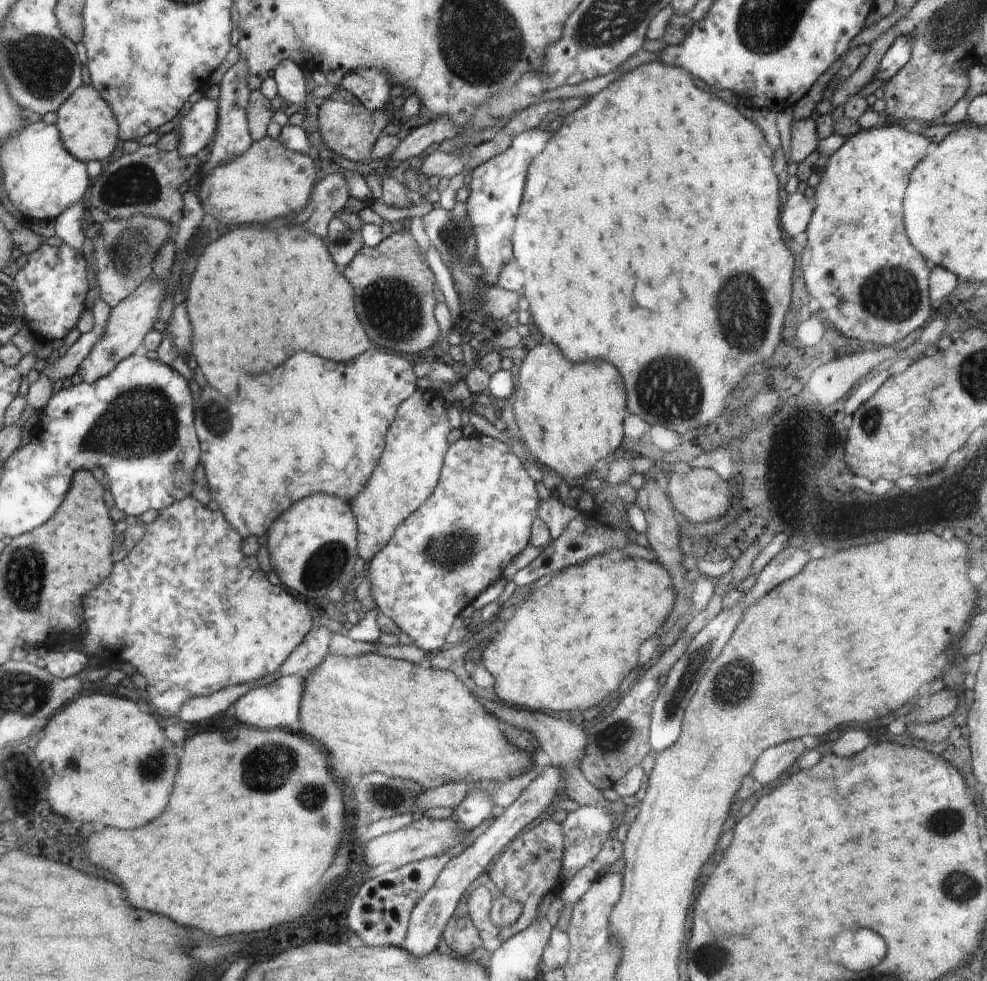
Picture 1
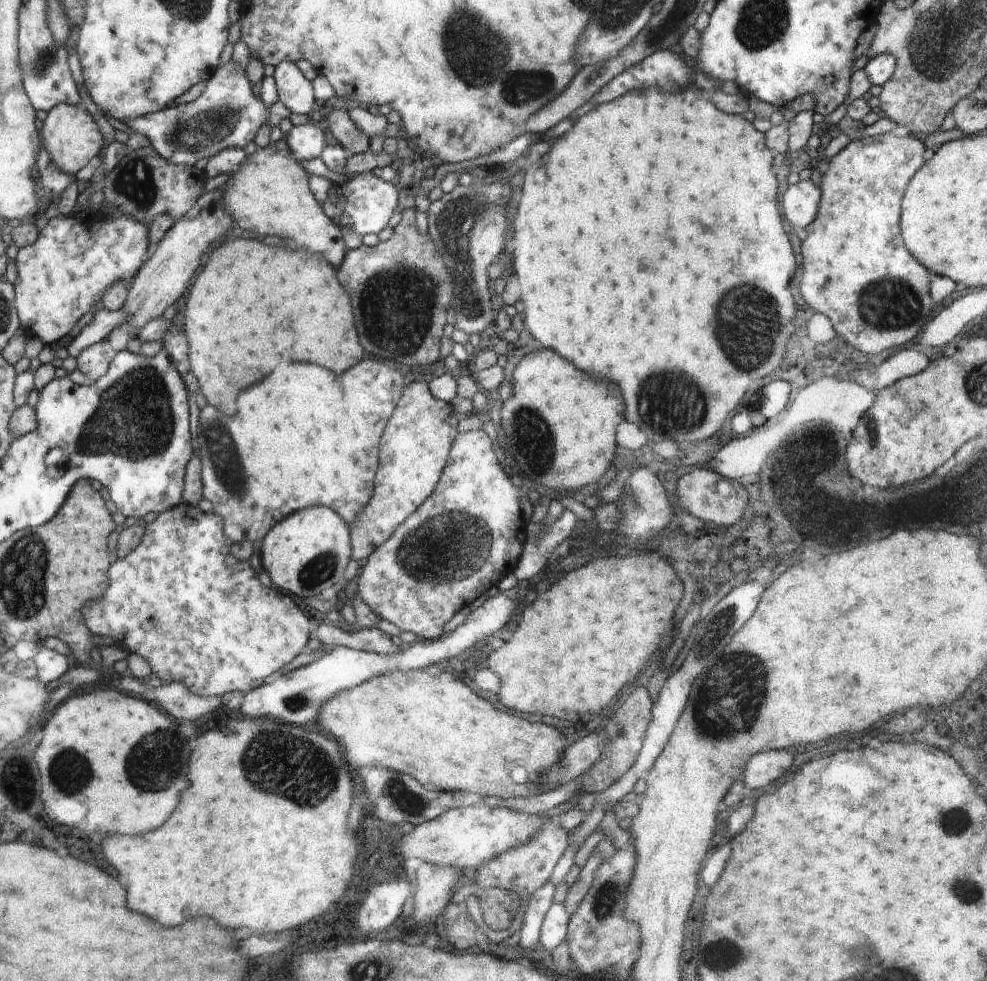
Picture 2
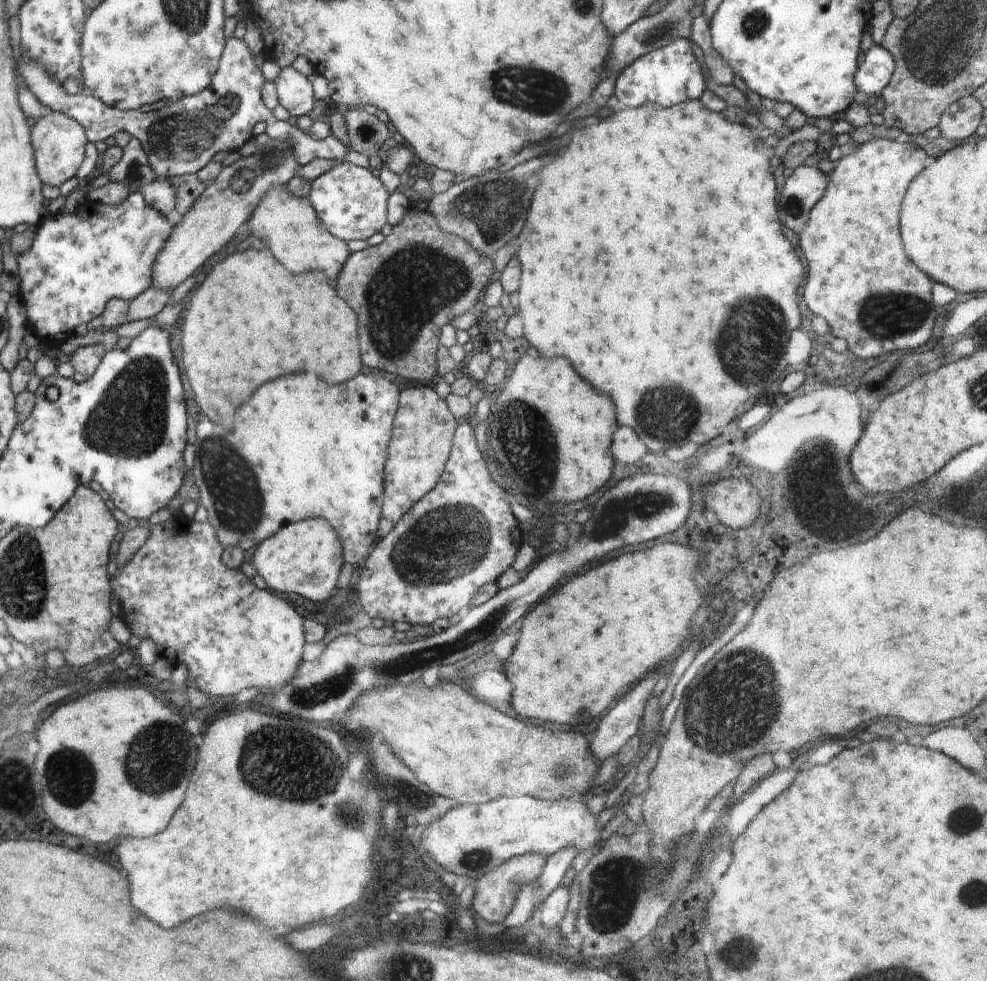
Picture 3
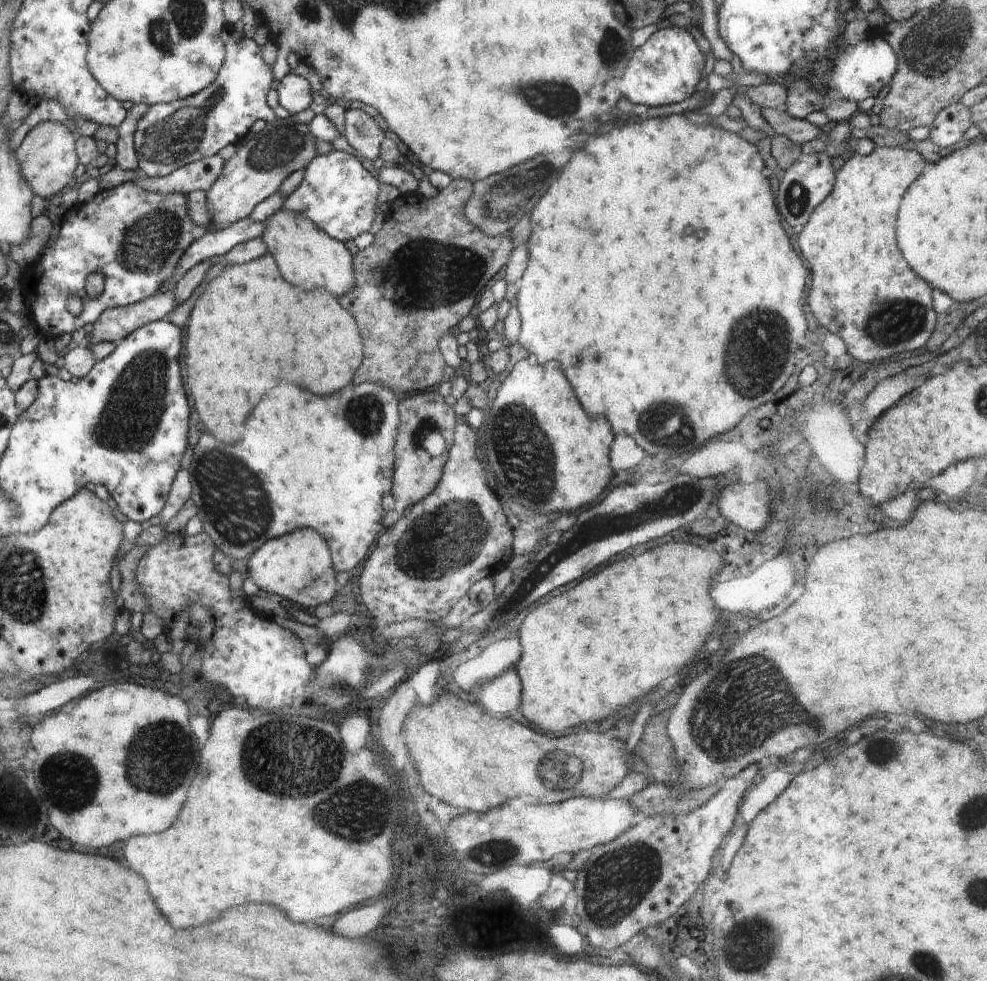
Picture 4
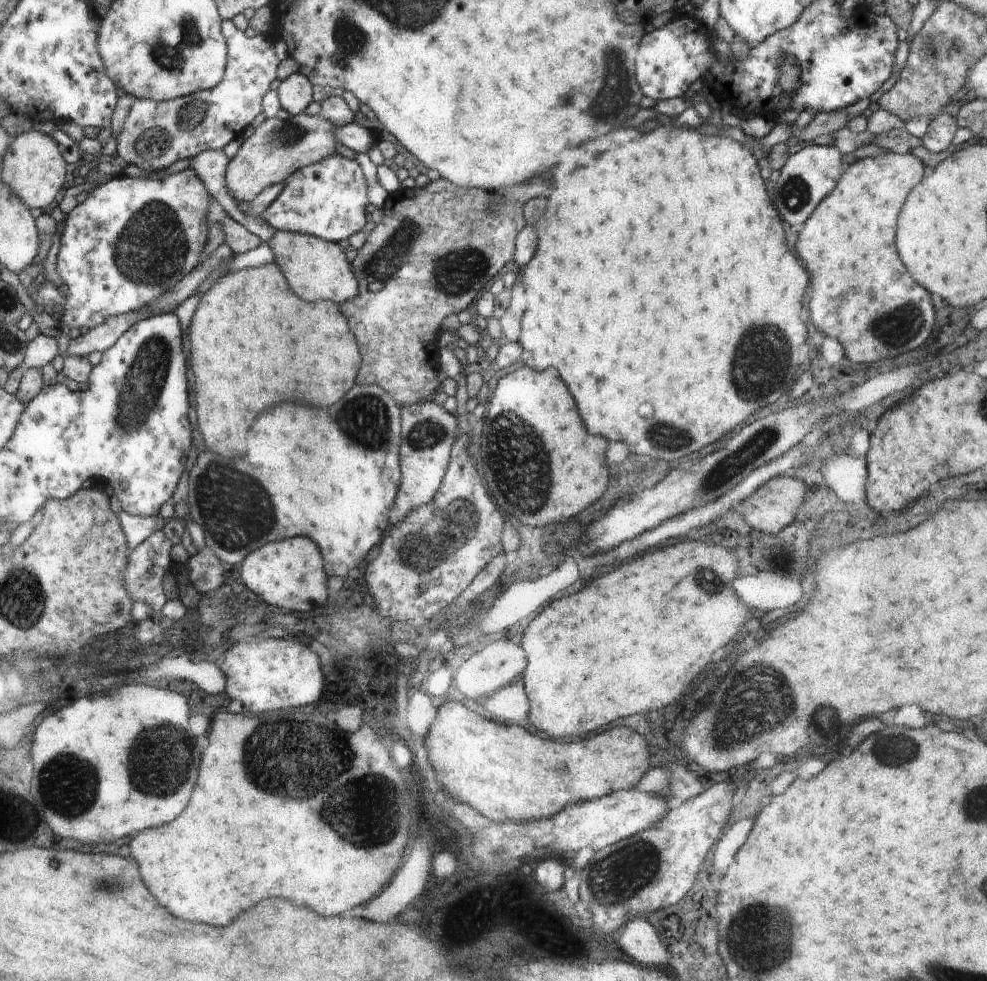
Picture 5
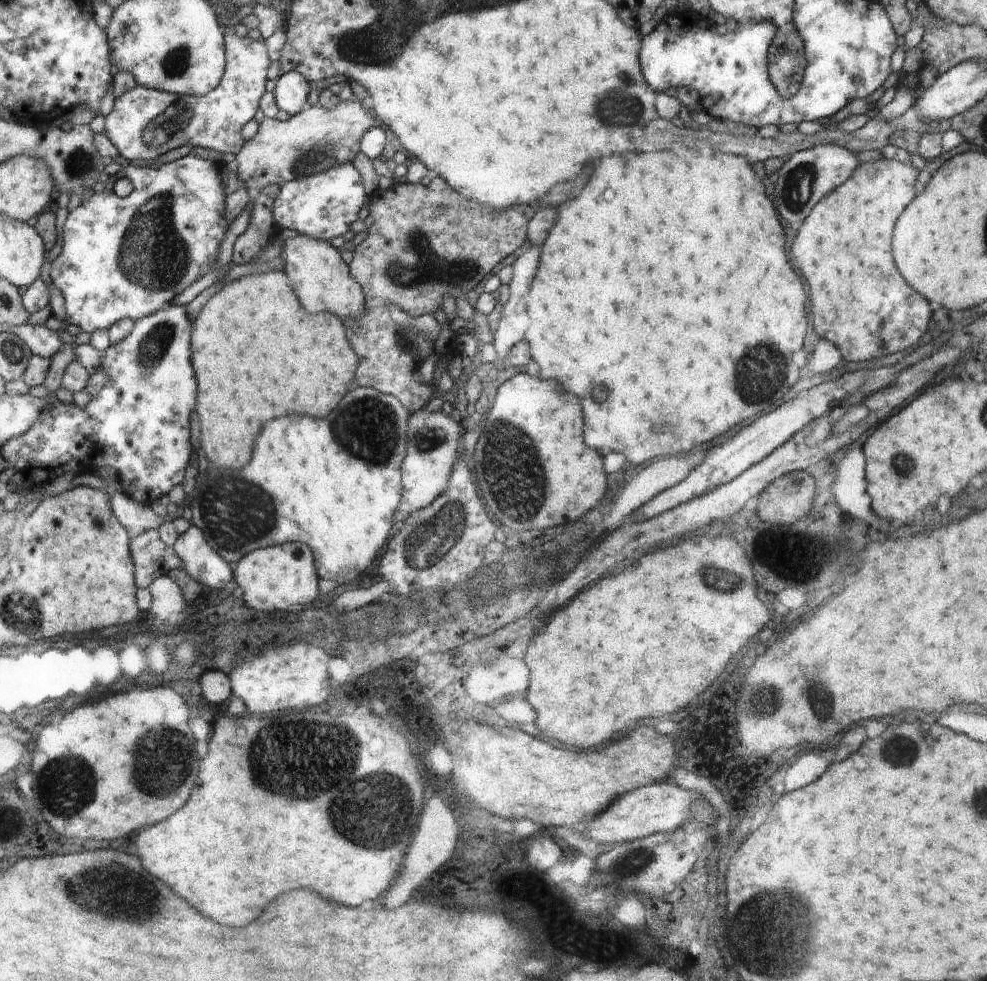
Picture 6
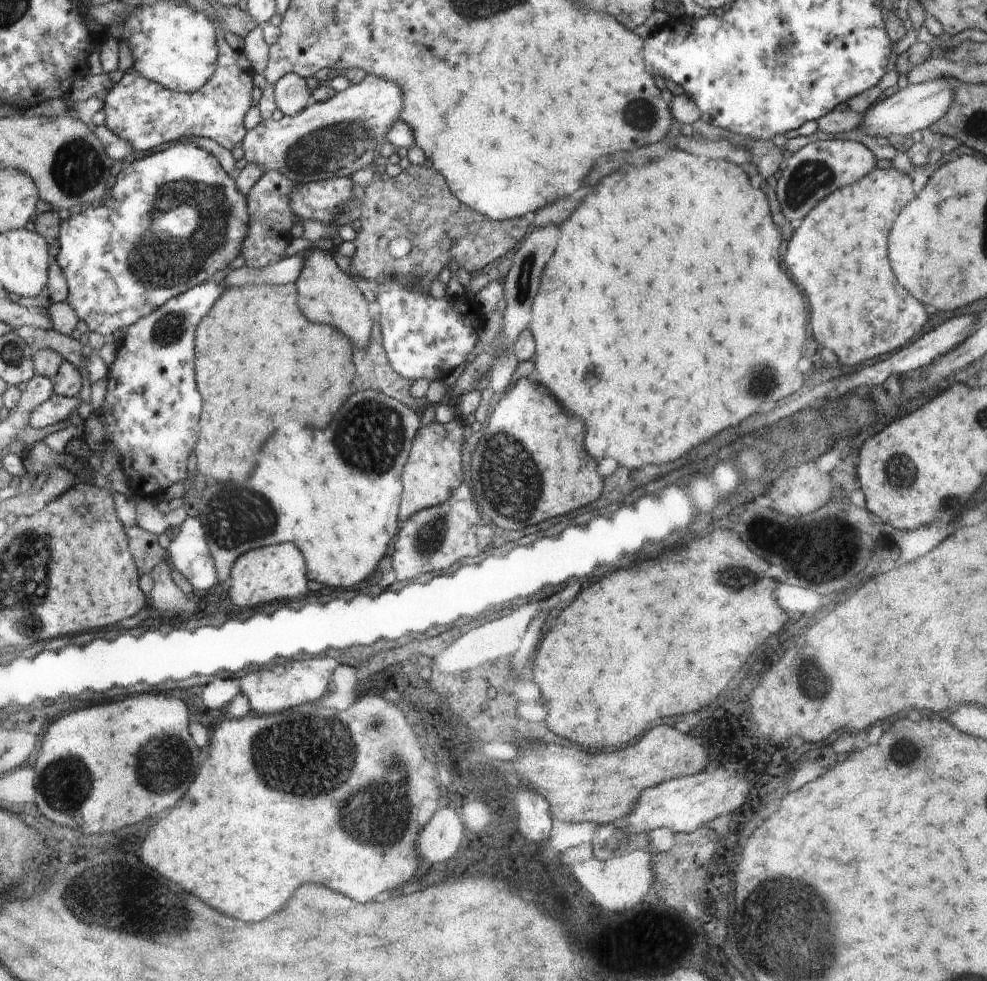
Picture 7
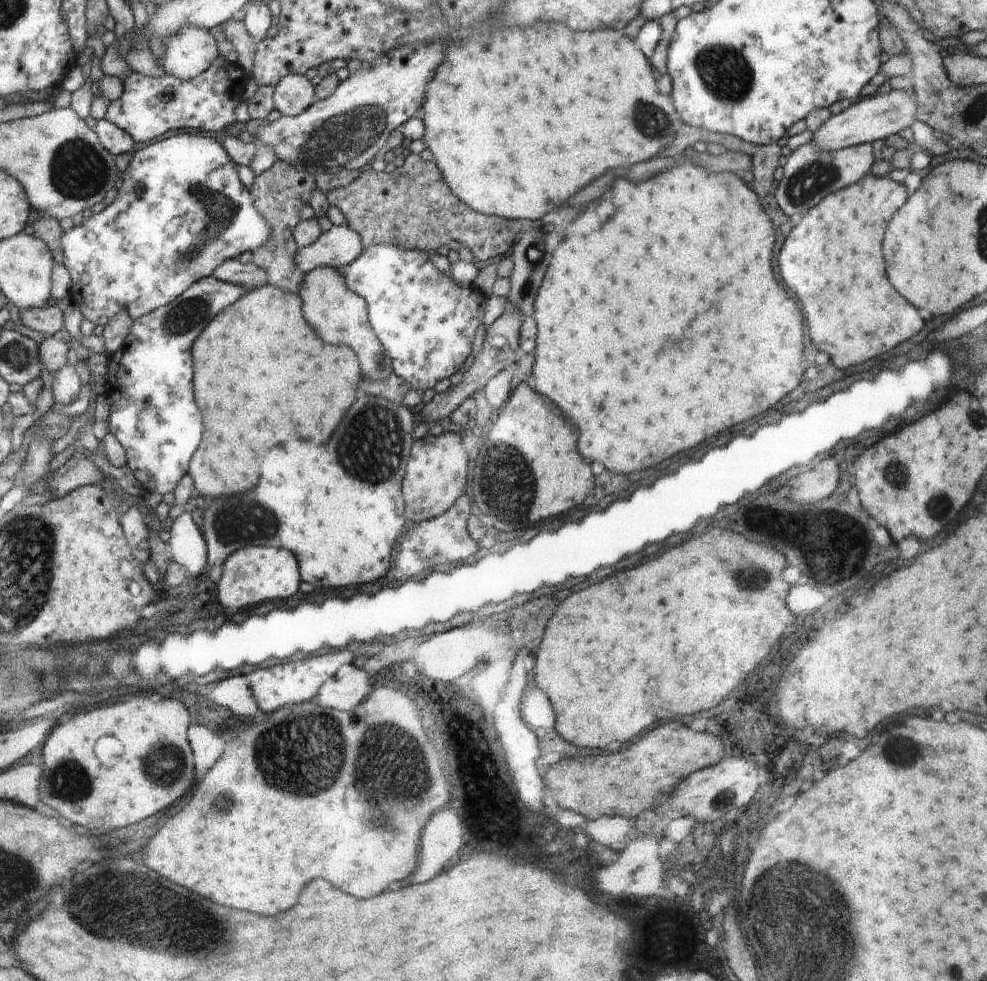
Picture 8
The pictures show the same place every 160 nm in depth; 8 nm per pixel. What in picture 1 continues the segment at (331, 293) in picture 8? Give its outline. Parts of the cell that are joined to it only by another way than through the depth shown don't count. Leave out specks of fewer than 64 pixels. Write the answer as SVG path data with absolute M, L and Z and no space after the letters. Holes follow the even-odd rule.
M266 135L253 141L242 154L214 167L210 175L203 176L197 195L205 207L204 211L224 224L260 224L270 222L274 218L282 218L294 210L305 209L318 178L319 174L312 157L291 151L282 146L278 139Z

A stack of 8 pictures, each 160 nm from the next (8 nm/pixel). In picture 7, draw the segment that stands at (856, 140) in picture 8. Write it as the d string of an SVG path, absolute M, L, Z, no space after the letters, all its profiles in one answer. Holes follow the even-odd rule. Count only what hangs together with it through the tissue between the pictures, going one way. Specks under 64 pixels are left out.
M938 78L938 80L930 80L930 82L922 82L922 84L909 85L900 89L896 94L889 98L883 97L877 101L871 108L864 112L864 120L860 124L862 132L866 132L868 136L890 136L911 135L929 128L938 122L952 106L954 102L954 90L950 84L950 78Z

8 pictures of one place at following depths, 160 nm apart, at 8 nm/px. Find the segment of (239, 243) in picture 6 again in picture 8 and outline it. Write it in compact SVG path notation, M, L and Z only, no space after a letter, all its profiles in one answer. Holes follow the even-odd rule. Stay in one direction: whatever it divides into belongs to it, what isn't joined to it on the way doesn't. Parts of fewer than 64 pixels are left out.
M280 161L254 180L251 192L254 200L258 200L258 212L266 216L266 224L270 226L270 238L264 246L252 251L252 263L266 272L268 285L277 286L284 292L299 293L304 274L296 268L296 254L299 247L294 241L292 232L298 222L301 222L300 210L309 204L310 196L314 192L315 178L309 173L294 169L290 164Z

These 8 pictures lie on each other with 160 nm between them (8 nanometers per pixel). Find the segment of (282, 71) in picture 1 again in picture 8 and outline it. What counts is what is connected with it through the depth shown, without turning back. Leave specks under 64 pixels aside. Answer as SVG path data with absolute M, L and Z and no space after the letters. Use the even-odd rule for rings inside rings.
M290 73L275 87L273 100L281 115L297 116L316 102L315 86L304 75Z

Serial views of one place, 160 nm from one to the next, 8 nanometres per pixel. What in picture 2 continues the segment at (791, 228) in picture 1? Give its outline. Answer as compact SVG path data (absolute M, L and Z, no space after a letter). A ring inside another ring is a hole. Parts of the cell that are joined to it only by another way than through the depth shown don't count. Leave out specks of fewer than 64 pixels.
M799 180L789 186L782 196L786 220L793 228L806 228L816 219L822 192L812 180Z

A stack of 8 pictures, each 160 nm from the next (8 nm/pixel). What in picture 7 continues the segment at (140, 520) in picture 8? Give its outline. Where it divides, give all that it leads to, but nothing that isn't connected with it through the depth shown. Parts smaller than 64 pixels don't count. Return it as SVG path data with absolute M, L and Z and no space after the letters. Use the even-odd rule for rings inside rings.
M126 526L129 548L133 557L136 558L137 570L140 574L151 573L162 560L167 559L167 550L160 546L158 537L142 528Z

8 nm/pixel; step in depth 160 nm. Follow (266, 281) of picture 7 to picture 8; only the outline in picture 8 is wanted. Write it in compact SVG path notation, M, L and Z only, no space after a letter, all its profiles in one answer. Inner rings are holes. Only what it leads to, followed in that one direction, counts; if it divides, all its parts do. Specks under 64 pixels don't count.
M347 223L340 224L332 226L328 232L322 232L310 246L299 248L294 262L299 273L304 275L318 267L337 270L354 262L362 248L362 236ZM236 259L226 260L214 268L213 278L229 284L240 284L246 288L259 288L267 285L266 272L252 262L242 264Z

